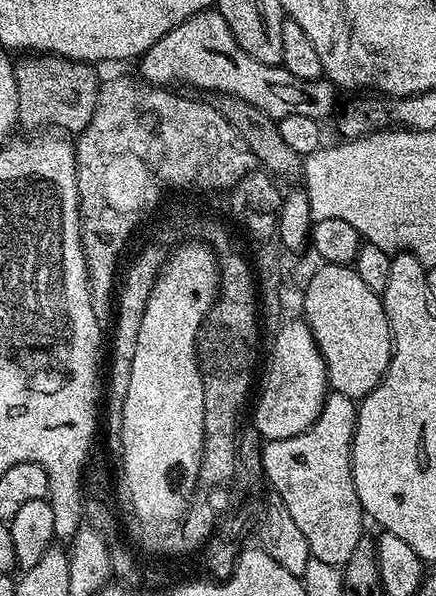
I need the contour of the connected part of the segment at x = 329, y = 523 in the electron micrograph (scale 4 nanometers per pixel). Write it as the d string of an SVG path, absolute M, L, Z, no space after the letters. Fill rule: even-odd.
M328 391L321 406L321 414L305 431L293 438L268 440L262 445L263 475L266 483L275 487L274 495L282 500L285 510L289 510L293 522L297 522L297 527L301 529L301 534L305 534L305 542L309 542L312 557L338 566L347 563L349 554L357 550L357 542L365 536L365 513L353 486L351 469L351 443L355 433L356 411L356 401L340 392Z

